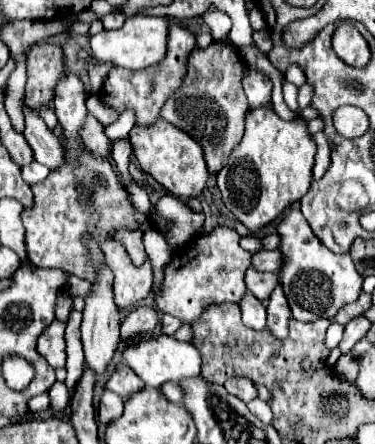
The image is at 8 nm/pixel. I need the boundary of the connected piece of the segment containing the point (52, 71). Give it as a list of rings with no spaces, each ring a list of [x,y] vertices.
[[[40,44],[28,54],[28,84],[26,102],[32,109],[39,108],[44,102],[54,98],[54,86],[64,70],[64,54],[60,46]]]

